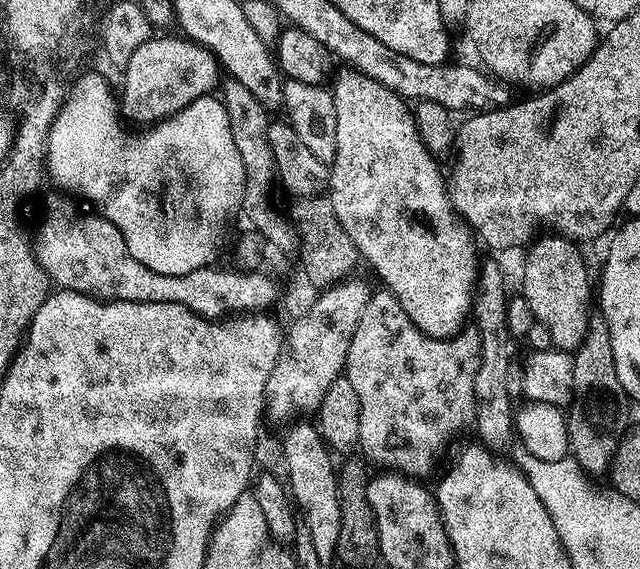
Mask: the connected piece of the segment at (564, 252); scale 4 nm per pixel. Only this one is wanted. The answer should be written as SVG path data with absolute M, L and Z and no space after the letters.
M557 232L547 235L547 238L539 237L525 251L526 267L522 270L520 294L528 300L535 319L547 326L554 346L559 350L573 352L580 348L586 338L590 323L590 274L586 271L586 262L581 252L574 247L577 245L571 239L563 238Z

